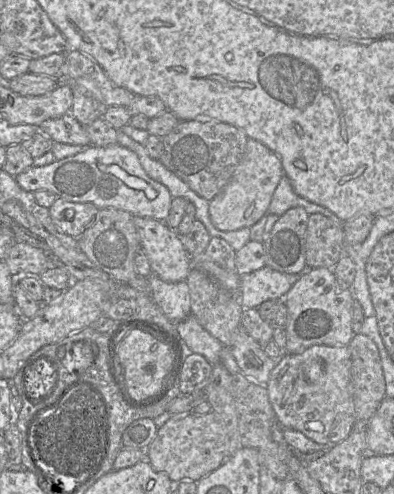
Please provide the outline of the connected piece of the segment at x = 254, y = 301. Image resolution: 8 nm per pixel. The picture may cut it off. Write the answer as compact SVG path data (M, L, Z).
M264 266L240 276L239 302L244 309L257 308L267 300L282 300L300 274L283 273Z

